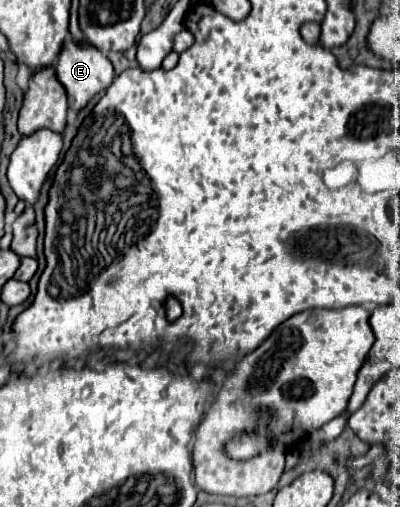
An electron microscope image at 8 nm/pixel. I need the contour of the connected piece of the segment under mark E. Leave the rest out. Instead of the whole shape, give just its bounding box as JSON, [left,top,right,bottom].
[56,39,114,113]

